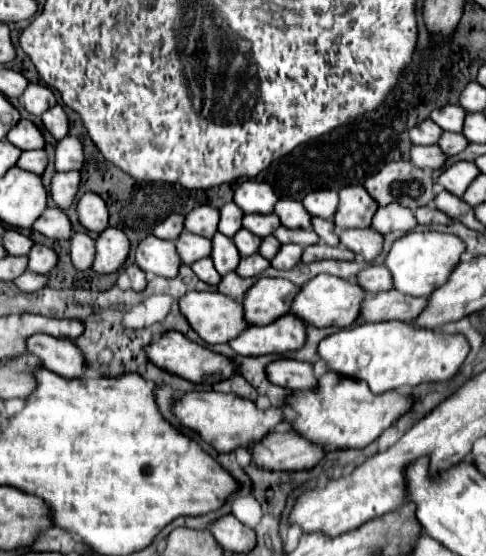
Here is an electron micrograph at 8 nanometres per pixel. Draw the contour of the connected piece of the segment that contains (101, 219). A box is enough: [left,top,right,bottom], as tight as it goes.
[75,192,109,232]

